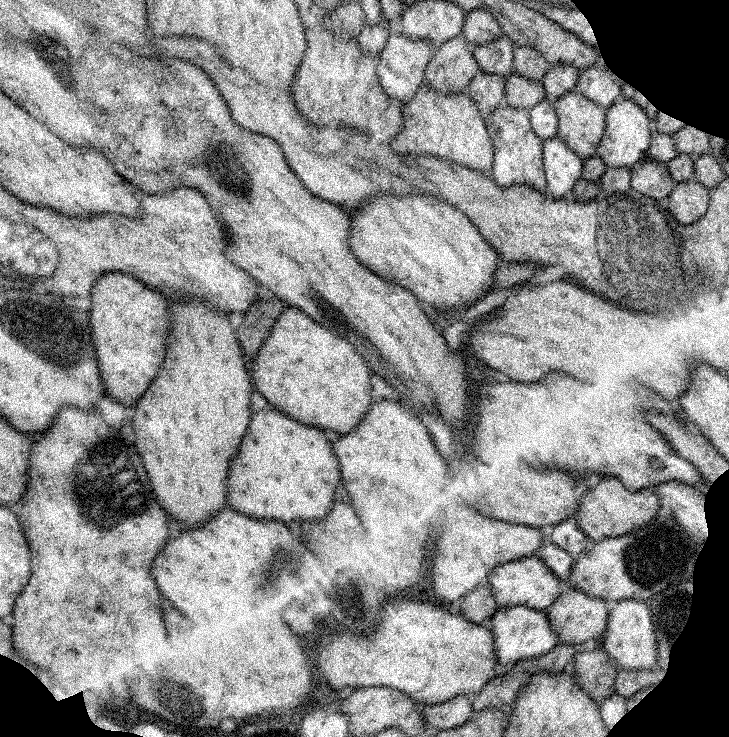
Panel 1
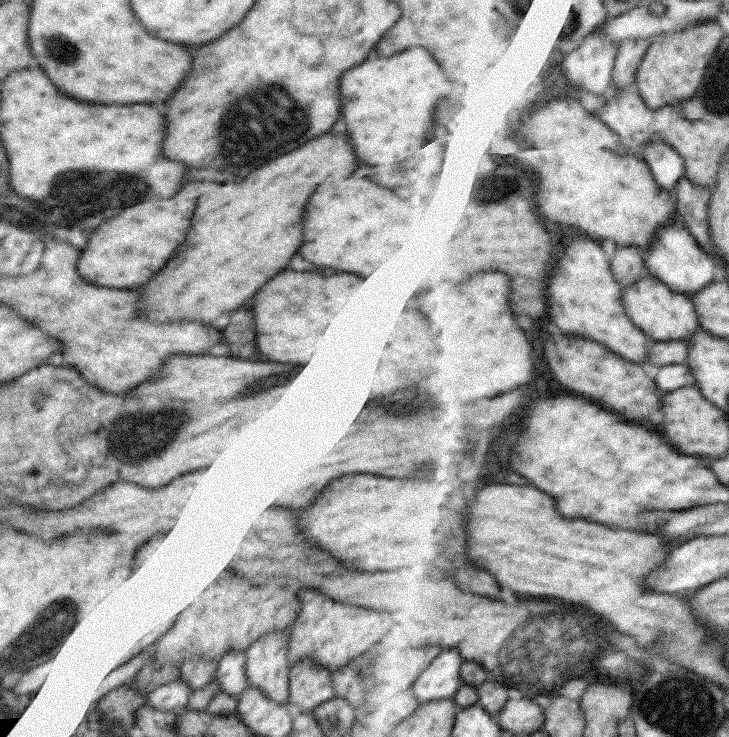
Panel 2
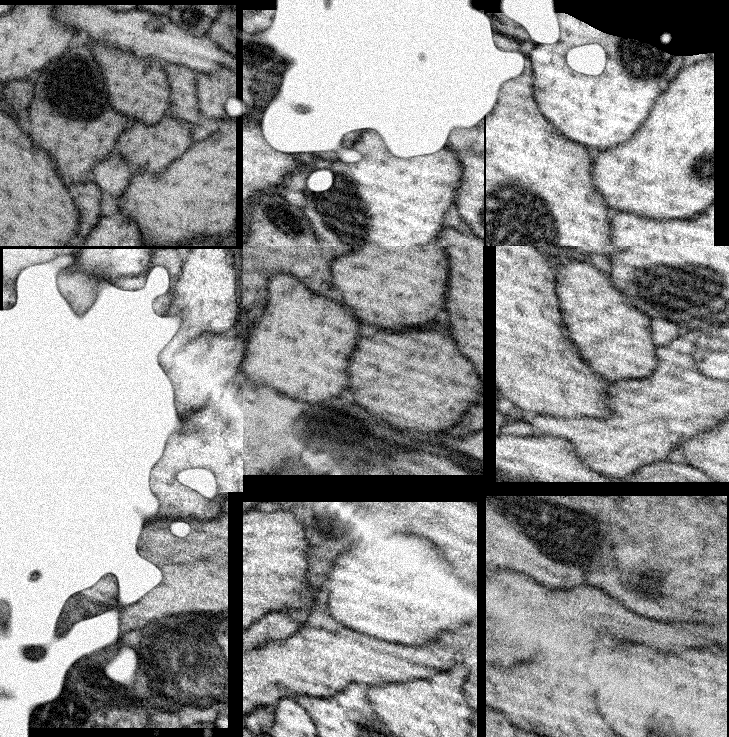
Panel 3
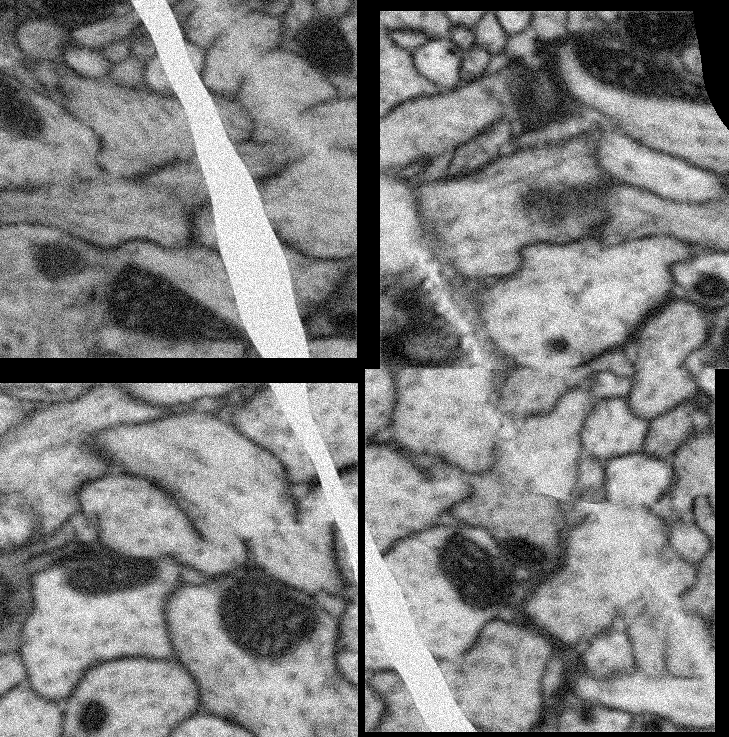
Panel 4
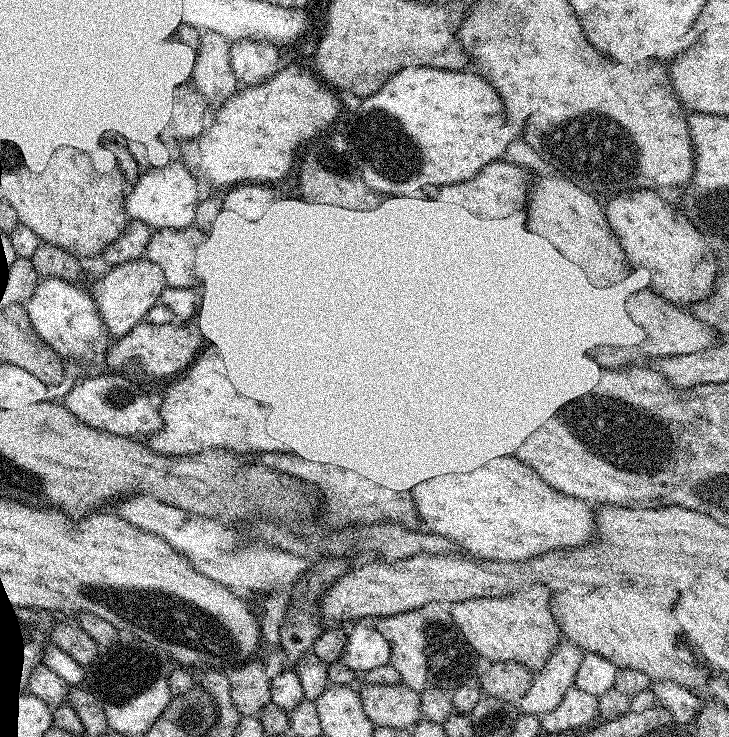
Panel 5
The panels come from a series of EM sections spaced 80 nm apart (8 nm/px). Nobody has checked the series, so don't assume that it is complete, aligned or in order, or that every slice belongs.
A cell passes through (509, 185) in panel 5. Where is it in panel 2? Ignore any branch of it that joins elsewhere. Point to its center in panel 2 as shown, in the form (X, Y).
(353, 228)

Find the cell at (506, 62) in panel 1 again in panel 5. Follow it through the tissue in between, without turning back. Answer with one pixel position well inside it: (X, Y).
(492, 720)

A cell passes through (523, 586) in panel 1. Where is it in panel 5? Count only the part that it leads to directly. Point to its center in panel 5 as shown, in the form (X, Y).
(185, 256)

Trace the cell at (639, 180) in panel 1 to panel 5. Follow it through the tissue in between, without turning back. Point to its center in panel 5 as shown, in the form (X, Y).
(287, 692)

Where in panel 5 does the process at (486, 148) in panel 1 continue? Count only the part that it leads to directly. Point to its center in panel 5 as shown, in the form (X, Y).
(520, 629)

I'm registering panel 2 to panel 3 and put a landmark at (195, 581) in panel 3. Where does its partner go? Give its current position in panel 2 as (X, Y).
(556, 570)

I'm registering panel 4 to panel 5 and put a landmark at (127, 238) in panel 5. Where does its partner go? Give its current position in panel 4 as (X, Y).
(661, 446)

